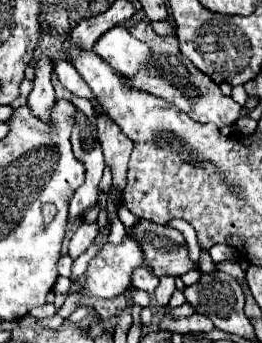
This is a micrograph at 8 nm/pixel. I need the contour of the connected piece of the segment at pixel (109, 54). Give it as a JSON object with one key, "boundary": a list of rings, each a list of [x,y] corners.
{"boundary":[[[115,25],[103,37],[99,37],[93,51],[127,79],[141,69],[147,71],[151,61],[151,47],[143,41],[137,41],[125,25]]]}

